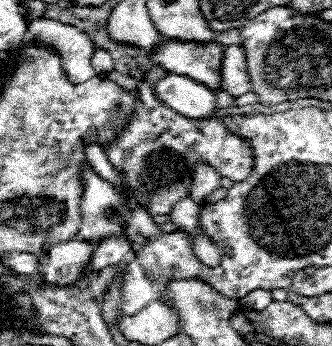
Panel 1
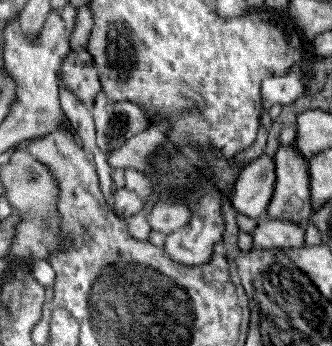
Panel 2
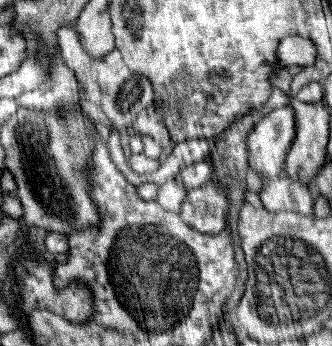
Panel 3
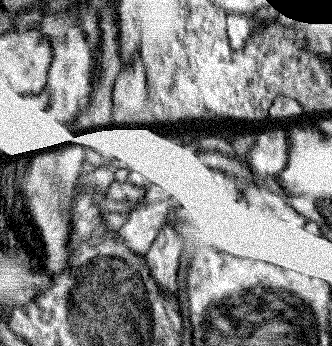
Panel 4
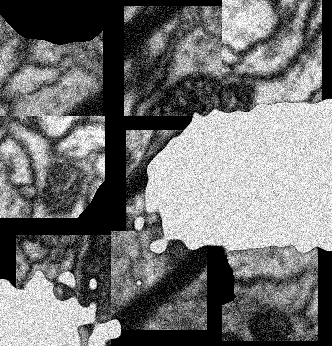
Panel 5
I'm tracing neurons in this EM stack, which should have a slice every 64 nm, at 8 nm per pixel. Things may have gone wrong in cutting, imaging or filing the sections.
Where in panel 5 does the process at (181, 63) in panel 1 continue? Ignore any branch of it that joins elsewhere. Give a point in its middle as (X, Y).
(85, 139)

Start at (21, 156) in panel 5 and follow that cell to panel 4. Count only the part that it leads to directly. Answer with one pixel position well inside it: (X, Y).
(265, 206)

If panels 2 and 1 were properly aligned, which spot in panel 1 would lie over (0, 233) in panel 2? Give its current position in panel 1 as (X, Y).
(215, 343)

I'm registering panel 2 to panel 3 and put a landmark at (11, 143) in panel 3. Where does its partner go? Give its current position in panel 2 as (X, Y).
(14, 183)

